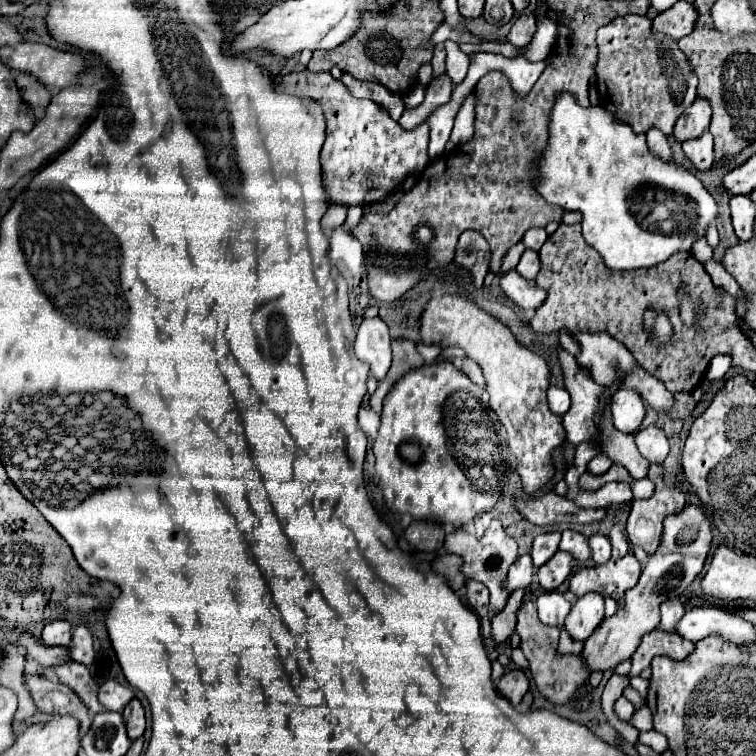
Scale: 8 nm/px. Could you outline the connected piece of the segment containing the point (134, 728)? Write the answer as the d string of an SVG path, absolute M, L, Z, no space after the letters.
M133 699L125 711L123 711L123 721L125 721L125 727L127 727L127 735L131 741L139 739L145 731L145 711L143 711L143 705L139 699Z

